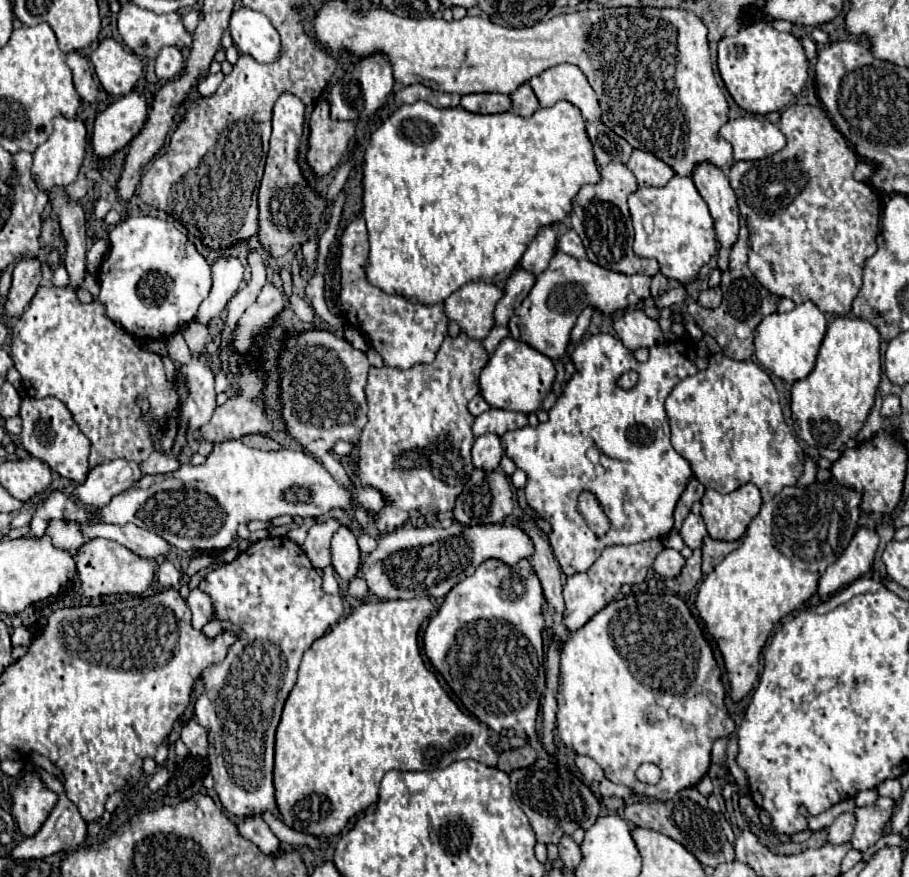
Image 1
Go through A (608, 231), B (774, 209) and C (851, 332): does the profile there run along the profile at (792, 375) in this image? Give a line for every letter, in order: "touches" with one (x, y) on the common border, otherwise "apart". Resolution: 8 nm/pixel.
A: apart
B: touches (815, 304)
C: touches (816, 356)

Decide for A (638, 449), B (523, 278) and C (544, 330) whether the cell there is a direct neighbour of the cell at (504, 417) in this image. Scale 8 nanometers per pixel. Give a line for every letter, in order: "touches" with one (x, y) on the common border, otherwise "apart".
A: touches (514, 429)
B: apart
C: apart

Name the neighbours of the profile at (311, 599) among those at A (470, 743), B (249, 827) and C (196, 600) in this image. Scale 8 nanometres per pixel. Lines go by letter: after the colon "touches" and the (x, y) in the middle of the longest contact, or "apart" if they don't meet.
A: touches (282, 710)
B: touches (248, 816)
C: touches (210, 600)

